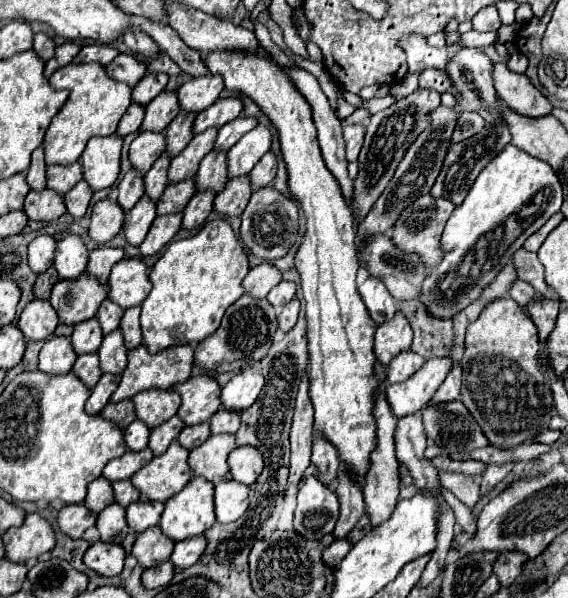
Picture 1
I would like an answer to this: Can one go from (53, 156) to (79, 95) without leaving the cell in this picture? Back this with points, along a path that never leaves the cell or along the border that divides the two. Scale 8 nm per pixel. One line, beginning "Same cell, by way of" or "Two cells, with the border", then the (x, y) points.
Same cell, by way of (65, 153)

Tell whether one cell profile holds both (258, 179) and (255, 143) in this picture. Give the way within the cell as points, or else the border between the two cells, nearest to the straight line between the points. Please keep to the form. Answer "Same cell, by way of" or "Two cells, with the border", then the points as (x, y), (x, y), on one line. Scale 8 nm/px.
Two cells, with the border (248, 175), (252, 172), (252, 169), (260, 162), (260, 159), (262, 159), (262, 157), (266, 153), (270, 152)

